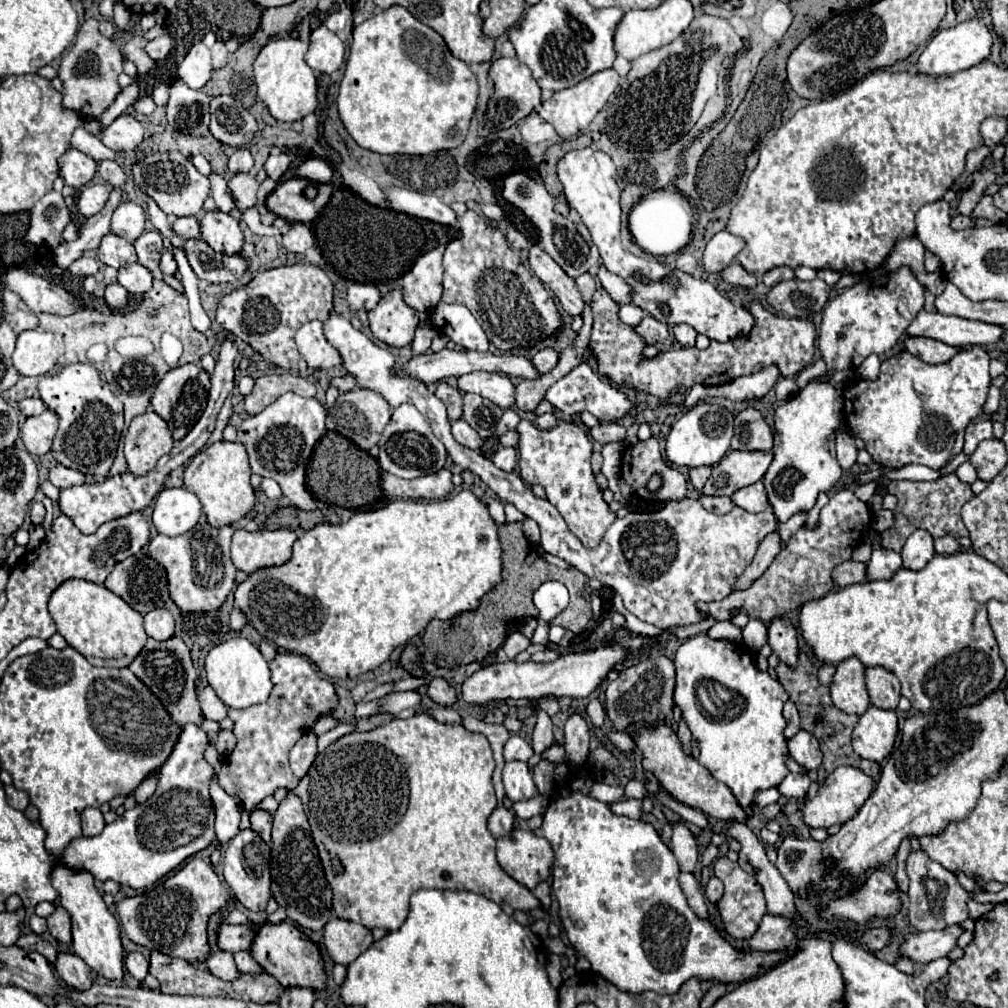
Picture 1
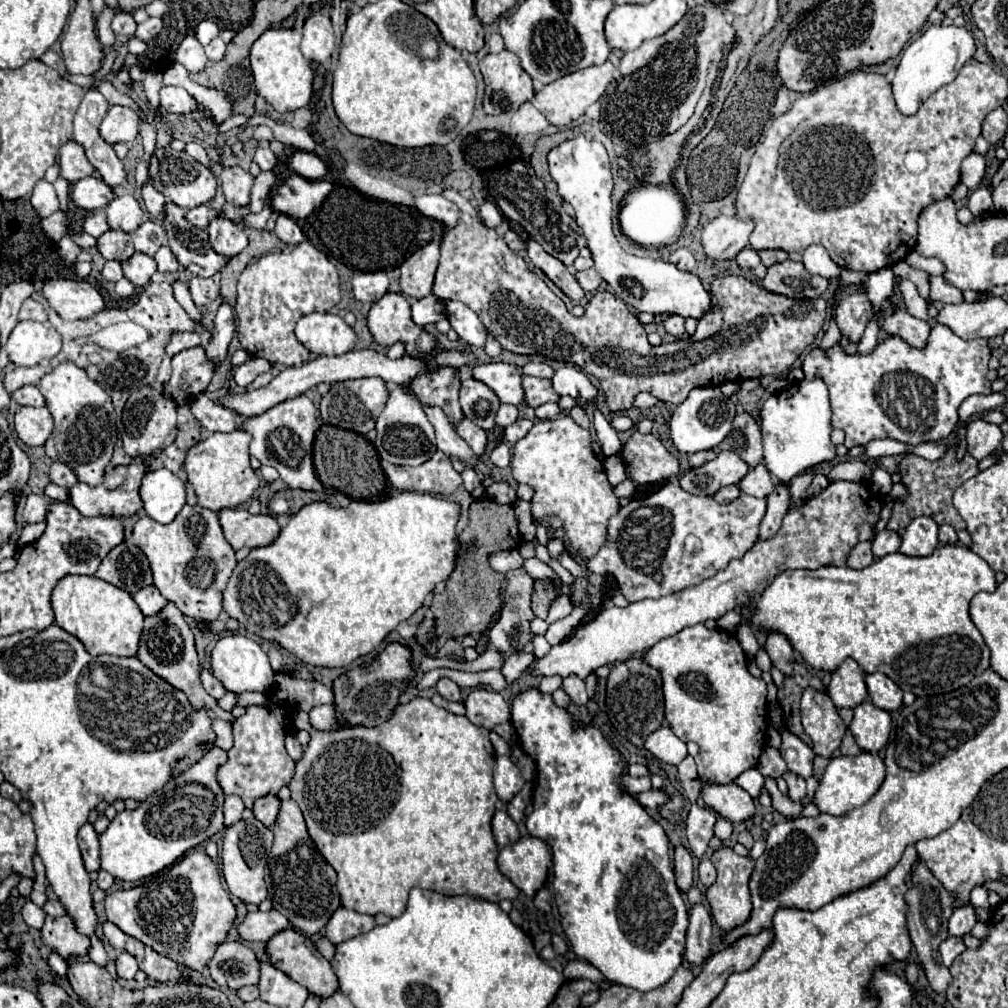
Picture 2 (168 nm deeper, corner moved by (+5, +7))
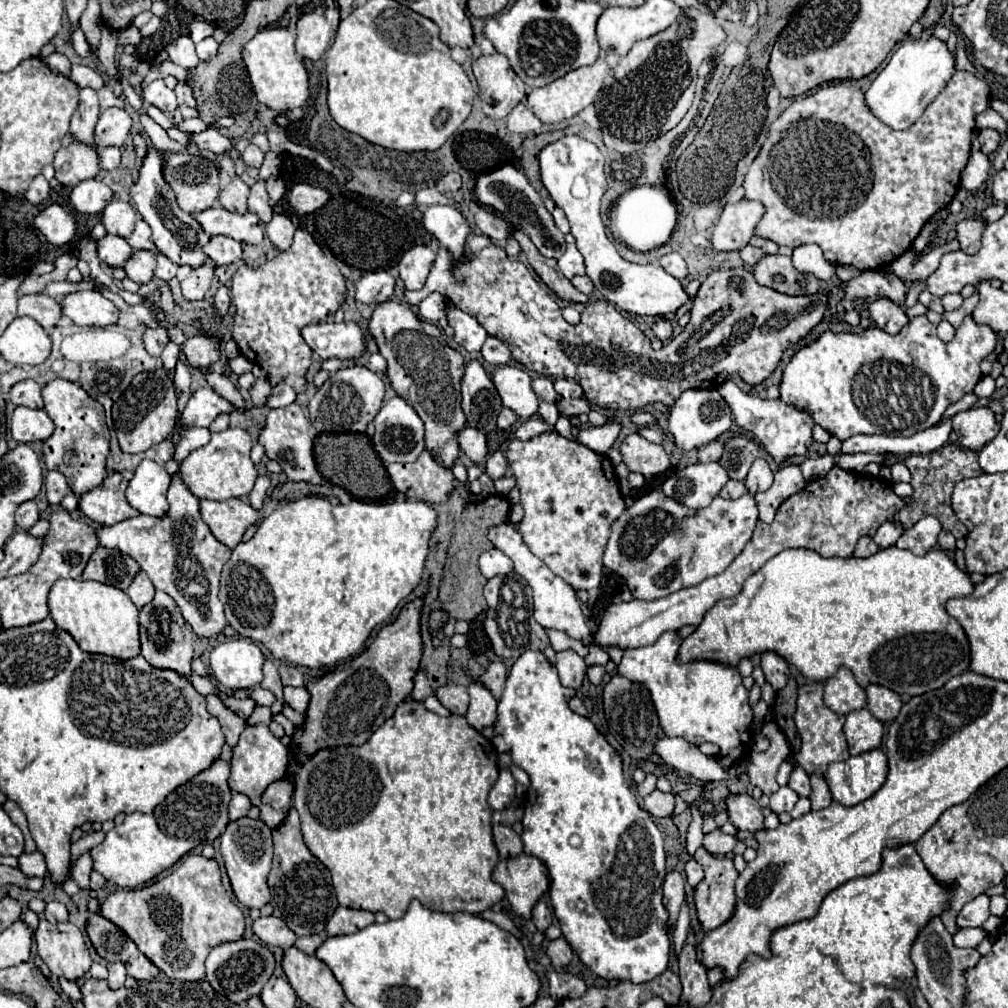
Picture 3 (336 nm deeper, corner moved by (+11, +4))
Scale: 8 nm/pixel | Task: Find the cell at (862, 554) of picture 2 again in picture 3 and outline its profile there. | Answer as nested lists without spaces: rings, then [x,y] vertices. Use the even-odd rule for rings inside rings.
[[[862,537],[860,541],[858,541],[858,545],[856,545],[856,551],[854,551],[854,555],[856,557],[870,557],[872,553],[876,553],[880,547],[872,541],[872,537]]]

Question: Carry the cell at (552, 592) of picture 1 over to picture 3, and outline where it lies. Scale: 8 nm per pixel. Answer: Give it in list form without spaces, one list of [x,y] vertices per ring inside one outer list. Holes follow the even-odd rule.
[[[526,651],[522,653],[506,679],[506,689],[502,699],[498,701],[498,719],[494,723],[494,737],[492,743],[500,753],[508,753],[514,761],[514,765],[522,767],[530,775],[530,789],[528,789],[528,801],[526,801],[526,811],[524,811],[524,833],[522,833],[522,843],[524,843],[524,853],[530,853],[532,857],[540,859],[550,873],[550,904],[554,907],[556,919],[560,921],[560,929],[564,939],[572,945],[574,953],[582,959],[586,967],[590,967],[596,975],[604,979],[620,979],[620,981],[632,981],[632,983],[644,983],[652,981],[652,977],[658,977],[660,973],[666,971],[668,967],[668,955],[670,955],[670,937],[664,929],[664,921],[668,919],[668,913],[664,913],[662,905],[662,881],[664,881],[664,839],[650,815],[640,809],[636,803],[636,795],[630,789],[630,785],[624,779],[624,769],[622,769],[622,757],[616,753],[616,749],[606,741],[606,737],[594,727],[594,723],[588,717],[582,717],[574,711],[570,711],[568,701],[576,695],[576,689],[564,687],[558,679],[556,667],[544,657],[542,651]]]

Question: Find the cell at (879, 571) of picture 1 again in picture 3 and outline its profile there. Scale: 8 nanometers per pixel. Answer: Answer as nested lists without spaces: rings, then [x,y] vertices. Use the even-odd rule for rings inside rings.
[[[886,521],[886,523],[882,523],[882,525],[878,527],[878,531],[876,531],[876,535],[874,535],[874,541],[876,541],[882,549],[886,549],[886,547],[892,547],[902,533],[904,533],[904,529],[902,529],[902,525],[900,525],[898,521]]]

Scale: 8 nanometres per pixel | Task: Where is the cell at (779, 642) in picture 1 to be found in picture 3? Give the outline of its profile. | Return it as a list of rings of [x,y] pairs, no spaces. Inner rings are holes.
[[[762,653],[762,663],[760,663],[764,675],[766,675],[766,681],[772,685],[774,691],[780,691],[782,687],[786,687],[786,681],[788,681],[788,663],[778,657],[776,653]]]

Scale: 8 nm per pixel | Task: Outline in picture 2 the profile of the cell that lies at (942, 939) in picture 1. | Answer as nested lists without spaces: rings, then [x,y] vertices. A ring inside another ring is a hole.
[[[970,904],[960,906],[954,910],[954,914],[950,916],[948,922],[948,934],[950,936],[964,936],[972,930],[972,926],[976,924],[976,916],[974,916],[974,908]]]

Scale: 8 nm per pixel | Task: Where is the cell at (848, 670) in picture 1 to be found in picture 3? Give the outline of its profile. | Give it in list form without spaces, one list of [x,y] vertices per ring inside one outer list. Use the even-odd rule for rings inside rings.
[[[840,667],[834,677],[826,681],[824,703],[838,715],[848,715],[850,711],[866,707],[866,693],[854,681],[850,669]]]

